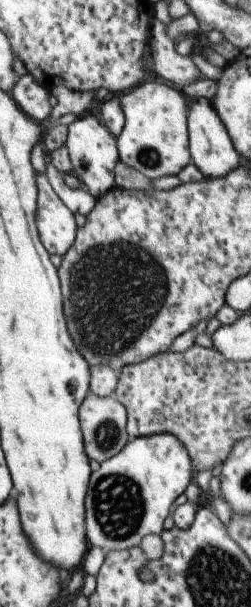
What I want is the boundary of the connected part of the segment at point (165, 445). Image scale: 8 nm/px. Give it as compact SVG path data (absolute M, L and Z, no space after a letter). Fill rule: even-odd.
M171 433L128 439L117 454L99 464L99 468L89 476L89 486L85 494L85 530L87 542L91 546L105 548L103 551L116 551L137 547L139 541L150 534L160 534L163 520L167 518L173 500L183 493L187 485L193 482L191 461L185 446Z

